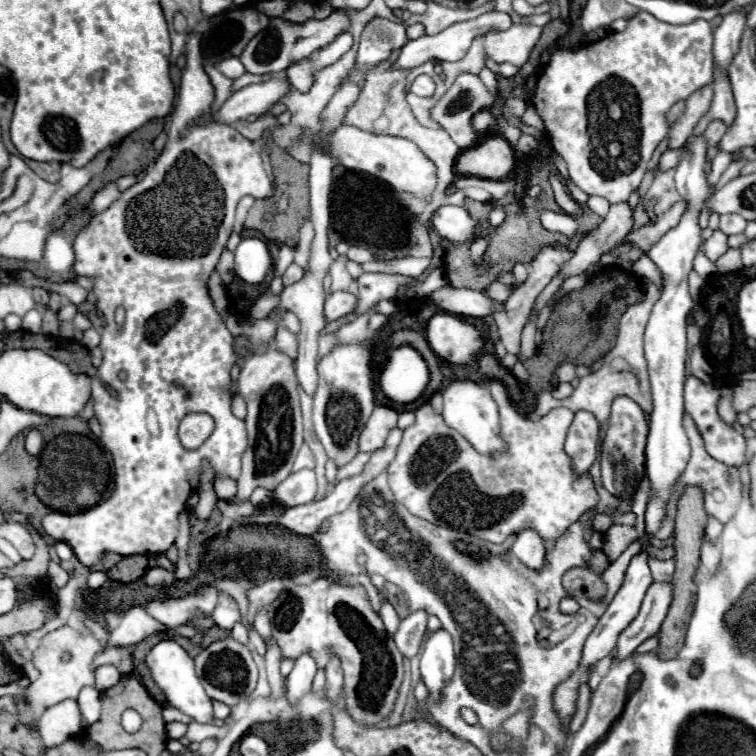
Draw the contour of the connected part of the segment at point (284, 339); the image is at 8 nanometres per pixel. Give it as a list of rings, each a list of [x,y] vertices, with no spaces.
[[[279,328],[277,338],[275,338],[275,348],[287,356],[291,356],[291,360],[295,360],[297,356],[297,336],[291,334],[285,328]]]

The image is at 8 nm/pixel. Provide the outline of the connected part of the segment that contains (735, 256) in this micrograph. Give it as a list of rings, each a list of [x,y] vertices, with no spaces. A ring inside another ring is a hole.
[[[729,248],[717,262],[717,270],[719,274],[731,274],[731,272],[739,272],[743,268],[743,264],[737,264],[741,262],[741,248]]]

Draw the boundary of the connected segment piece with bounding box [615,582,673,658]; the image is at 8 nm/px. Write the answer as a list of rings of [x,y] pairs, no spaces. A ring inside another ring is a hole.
[[[657,582],[649,586],[637,618],[619,636],[617,650],[615,650],[617,658],[627,658],[637,650],[641,642],[645,642],[649,636],[659,632],[671,600],[673,600],[671,582]]]

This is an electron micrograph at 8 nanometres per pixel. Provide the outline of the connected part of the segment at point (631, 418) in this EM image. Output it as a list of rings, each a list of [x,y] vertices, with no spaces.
[[[617,396],[613,400],[609,420],[611,420],[609,436],[605,436],[603,440],[603,454],[601,454],[601,478],[603,486],[611,494],[627,498],[635,490],[635,480],[641,478],[645,472],[645,442],[649,428],[641,406],[629,396]]]

